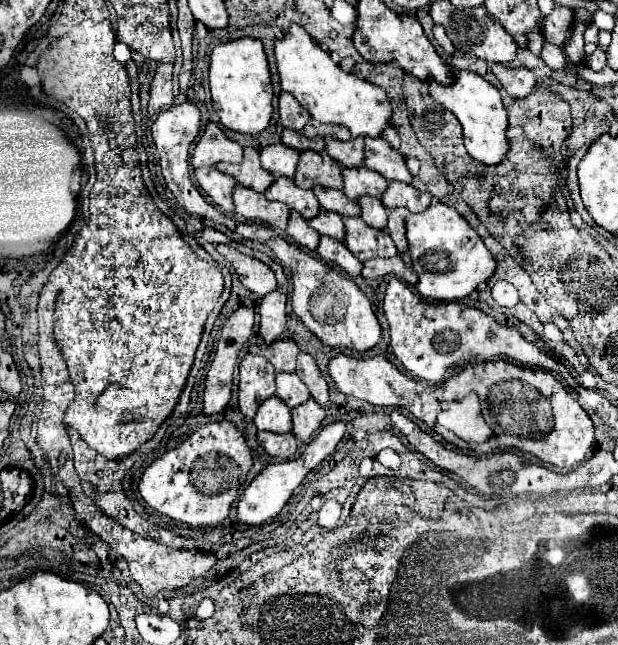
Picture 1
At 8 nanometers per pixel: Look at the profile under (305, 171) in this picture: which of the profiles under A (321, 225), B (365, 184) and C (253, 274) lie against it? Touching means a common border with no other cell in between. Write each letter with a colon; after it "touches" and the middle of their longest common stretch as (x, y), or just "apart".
A: apart
B: touches (341, 179)
C: apart

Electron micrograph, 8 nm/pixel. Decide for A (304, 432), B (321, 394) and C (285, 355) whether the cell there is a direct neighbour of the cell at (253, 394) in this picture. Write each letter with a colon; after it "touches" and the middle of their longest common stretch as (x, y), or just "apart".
A: apart
B: apart
C: touches (265, 358)

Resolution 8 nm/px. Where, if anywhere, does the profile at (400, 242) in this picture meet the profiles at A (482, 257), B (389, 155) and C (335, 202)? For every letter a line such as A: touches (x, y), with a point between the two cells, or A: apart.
A: touches (406, 238)
B: apart
C: apart

